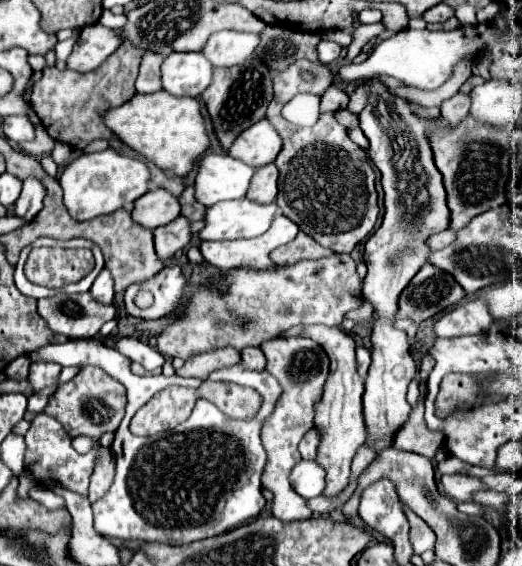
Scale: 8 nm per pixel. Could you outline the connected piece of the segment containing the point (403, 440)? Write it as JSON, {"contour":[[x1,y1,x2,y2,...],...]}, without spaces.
{"contour":[[419,398,417,408,411,412,409,420,405,422,405,426,395,434,395,448,405,450,405,452,413,452,413,454,421,454,429,460,435,458,437,452,437,432,429,430,423,418,423,398]]}

